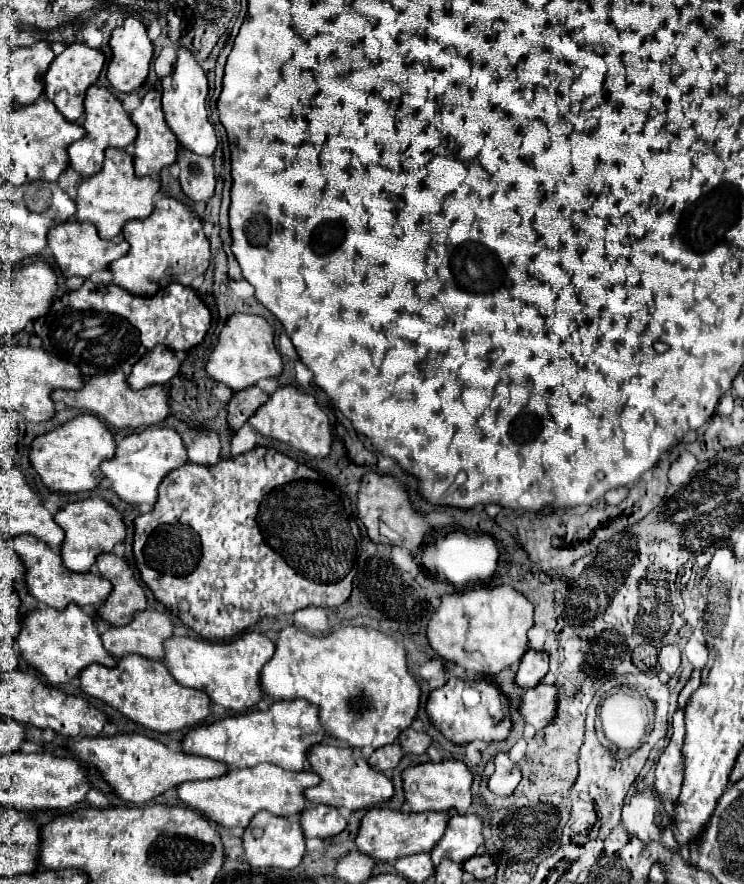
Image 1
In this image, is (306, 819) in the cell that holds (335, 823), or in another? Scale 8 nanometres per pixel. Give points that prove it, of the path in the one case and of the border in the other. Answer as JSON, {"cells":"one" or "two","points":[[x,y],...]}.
{"cells":"one","points":[[328,828]]}

